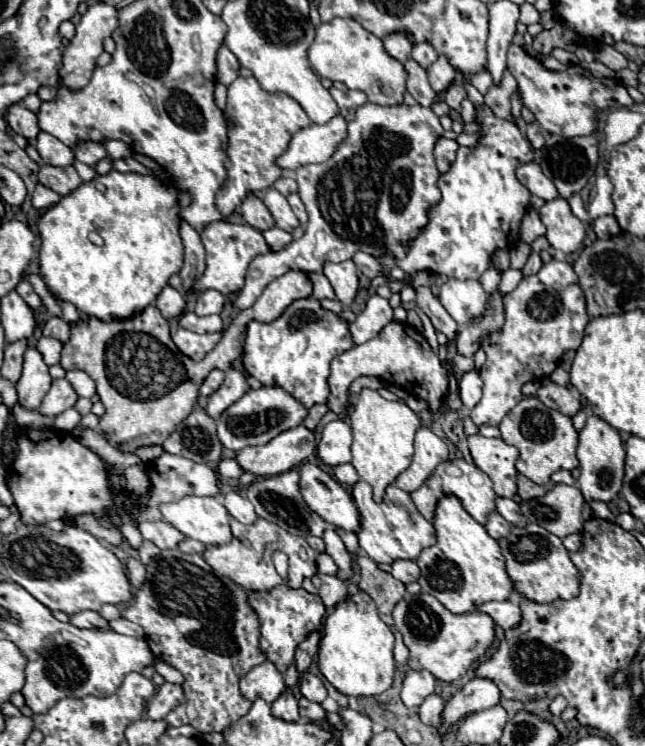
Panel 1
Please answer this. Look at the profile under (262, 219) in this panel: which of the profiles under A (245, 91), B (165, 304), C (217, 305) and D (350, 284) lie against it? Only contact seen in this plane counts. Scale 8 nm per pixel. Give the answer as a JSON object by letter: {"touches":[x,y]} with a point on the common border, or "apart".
{"A":{"touches":[245,197]},"B":"apart","C":"apart","D":"apart"}

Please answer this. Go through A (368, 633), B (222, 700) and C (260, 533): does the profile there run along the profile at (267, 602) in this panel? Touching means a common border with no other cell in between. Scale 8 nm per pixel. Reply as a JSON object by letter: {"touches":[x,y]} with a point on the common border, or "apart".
{"A":{"touches":[323,620]},"B":{"touches":[259,626]},"C":{"touches":[274,587]}}

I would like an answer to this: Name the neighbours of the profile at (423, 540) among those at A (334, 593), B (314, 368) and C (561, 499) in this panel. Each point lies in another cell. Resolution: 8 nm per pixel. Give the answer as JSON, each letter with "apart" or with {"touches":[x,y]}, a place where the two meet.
{"A":"apart","B":"apart","C":"apart"}

